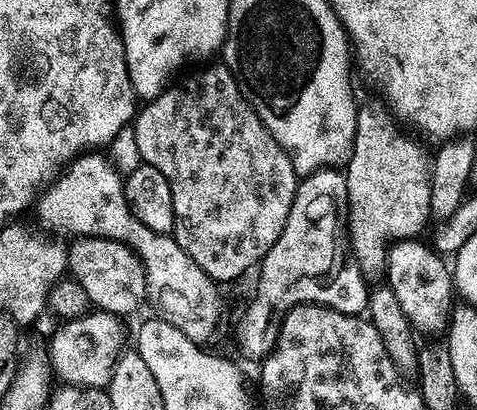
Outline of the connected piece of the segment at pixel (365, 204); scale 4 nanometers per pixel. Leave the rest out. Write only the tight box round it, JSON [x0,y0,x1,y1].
[345,104,432,274]

